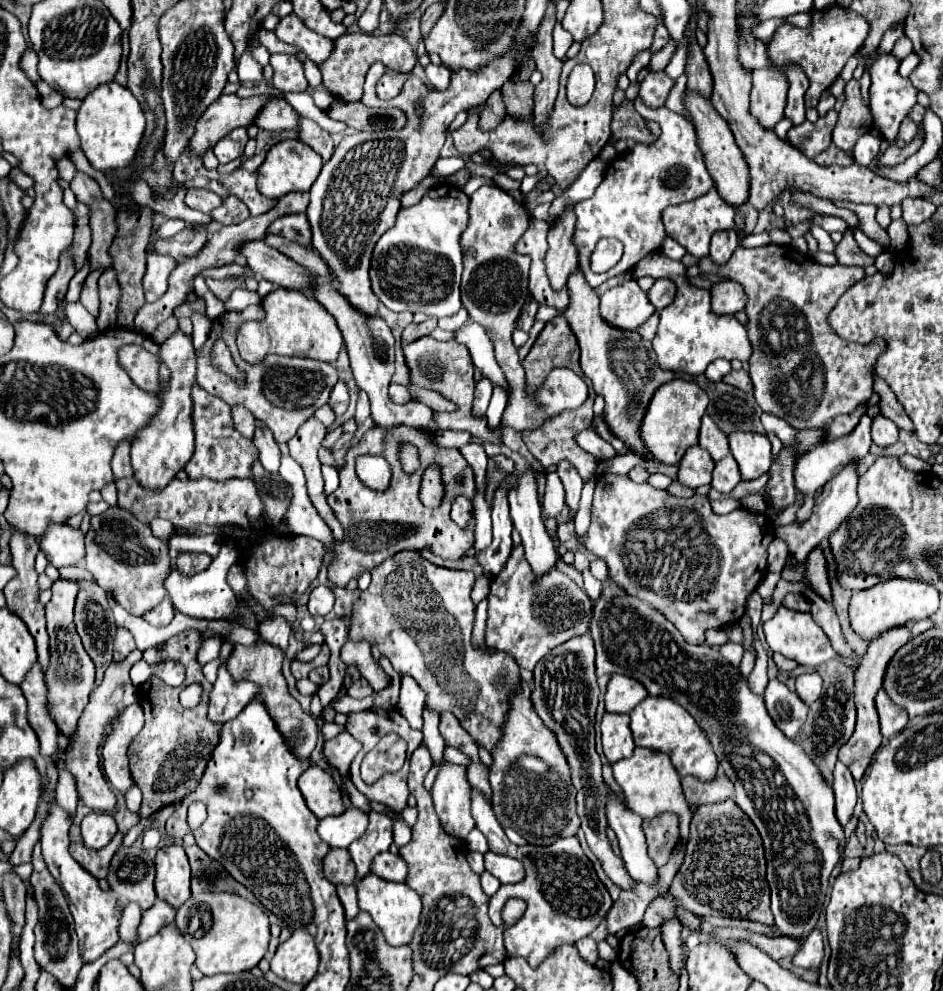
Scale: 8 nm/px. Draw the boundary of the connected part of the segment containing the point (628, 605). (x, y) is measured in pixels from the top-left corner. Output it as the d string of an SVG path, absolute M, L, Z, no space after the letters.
M610 583L604 587L600 599L594 605L590 635L596 647L598 677L604 673L620 673L638 679L650 695L674 699L696 719L712 743L722 771L736 787L736 803L752 819L762 835L768 861L768 883L772 891L772 913L778 931L784 931L784 935L796 935L800 939L808 937L820 917L828 889L828 877L838 865L846 843L842 825L834 815L834 793L820 779L812 759L808 759L808 755L794 741L788 741L784 735L780 735L766 713L762 695L750 691L748 681L734 665L724 661L724 657L720 657L720 653L712 647L686 643L678 635L676 627L672 627L672 623L668 623L658 611L652 611L646 603L624 595L620 587L612 587Z

